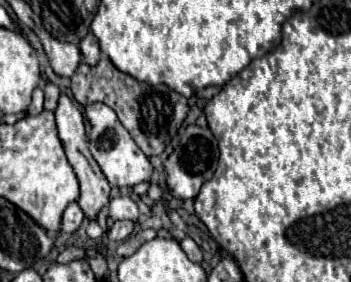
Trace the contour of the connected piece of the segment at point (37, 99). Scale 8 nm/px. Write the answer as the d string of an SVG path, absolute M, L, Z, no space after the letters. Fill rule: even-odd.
M38 87L34 91L34 97L32 97L32 103L28 107L28 115L40 115L44 111L44 91L42 87Z

